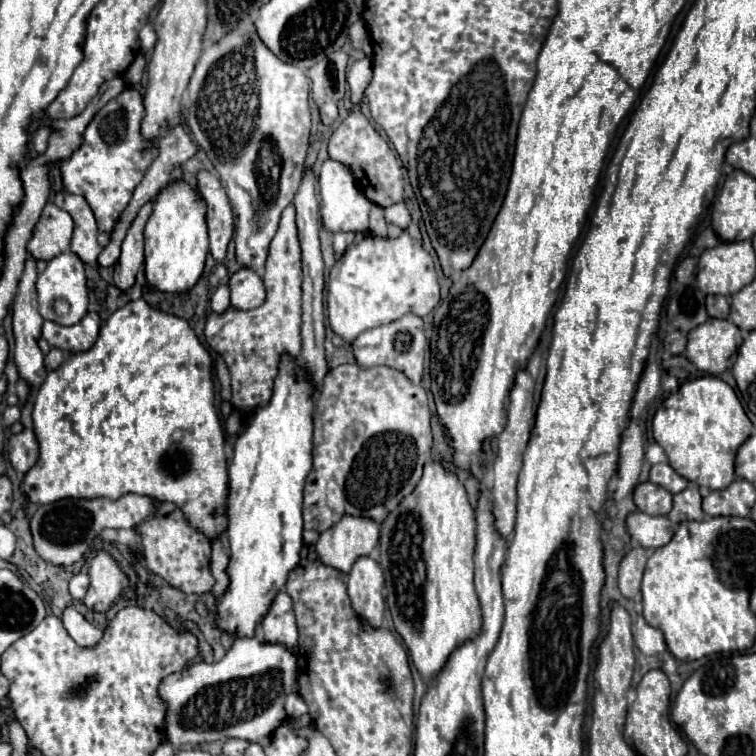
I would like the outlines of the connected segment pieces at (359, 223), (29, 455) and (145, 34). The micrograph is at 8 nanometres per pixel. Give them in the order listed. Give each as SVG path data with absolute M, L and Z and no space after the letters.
M325 160L319 172L319 194L321 194L321 204L319 204L319 216L323 222L323 228L329 232L369 232L369 210L371 202L357 190L357 182L353 178L353 172L349 166L343 162L335 160Z
M21 430L9 438L9 460L17 472L27 472L39 458L39 446L33 430Z
M145 24L143 30L139 32L139 38L141 38L141 48L149 52L157 42L157 34L153 34L153 24Z

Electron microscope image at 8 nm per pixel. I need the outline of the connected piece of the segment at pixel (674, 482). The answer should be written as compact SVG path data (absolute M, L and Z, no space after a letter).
M661 462L661 464L655 464L651 468L651 474L649 474L649 480L653 484L659 484L663 486L665 490L669 490L671 494L677 494L681 490L685 490L689 486L689 482L685 478L681 478L667 462Z

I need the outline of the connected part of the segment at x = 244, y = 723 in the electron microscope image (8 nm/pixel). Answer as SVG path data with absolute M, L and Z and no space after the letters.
M255 636L237 638L223 660L213 664L191 664L183 672L175 672L161 682L159 696L167 704L167 740L173 746L183 746L211 742L217 738L245 738L267 746L271 732L287 718L285 698L291 692L297 692L297 658L293 650L285 644L259 642Z

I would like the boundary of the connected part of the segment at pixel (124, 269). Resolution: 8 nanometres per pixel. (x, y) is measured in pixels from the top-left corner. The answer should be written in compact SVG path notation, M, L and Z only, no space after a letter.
M153 202L141 206L137 218L129 226L127 236L123 240L121 258L115 266L115 284L121 290L127 290L135 282L135 276L143 264L143 230L151 212L153 212Z

